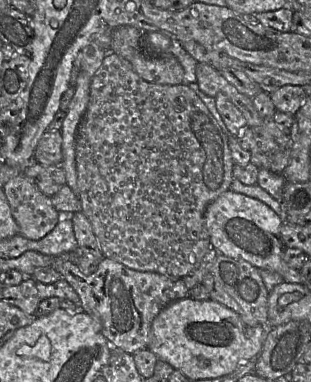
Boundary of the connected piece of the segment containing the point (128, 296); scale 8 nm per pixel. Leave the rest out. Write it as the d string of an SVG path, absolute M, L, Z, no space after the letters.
M109 258L101 260L92 275L83 274L76 264L64 260L56 260L51 268L75 290L84 312L97 318L105 338L130 354L148 349L151 342L152 322L163 308L175 301L190 297L190 290L181 278L136 271Z

